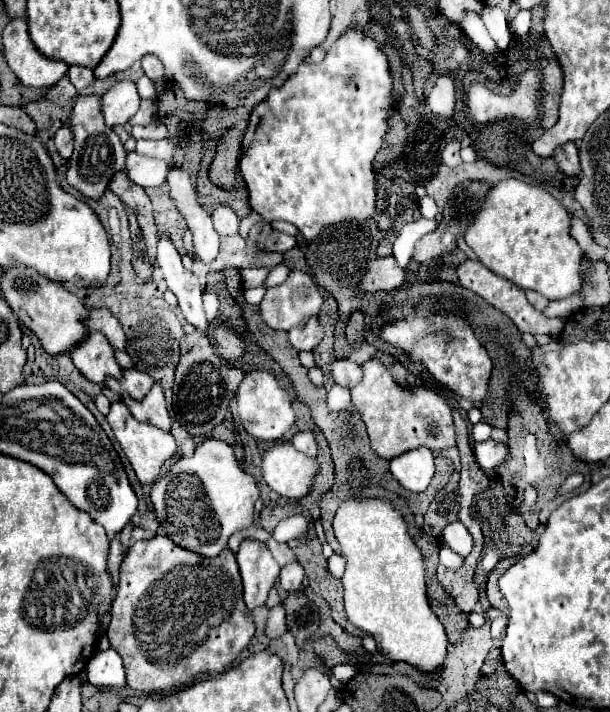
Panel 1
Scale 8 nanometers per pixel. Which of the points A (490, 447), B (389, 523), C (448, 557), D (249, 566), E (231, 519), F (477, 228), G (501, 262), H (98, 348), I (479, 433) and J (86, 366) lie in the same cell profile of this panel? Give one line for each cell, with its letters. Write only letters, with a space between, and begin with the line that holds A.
A
B
C
D
E
F G
H J
I

